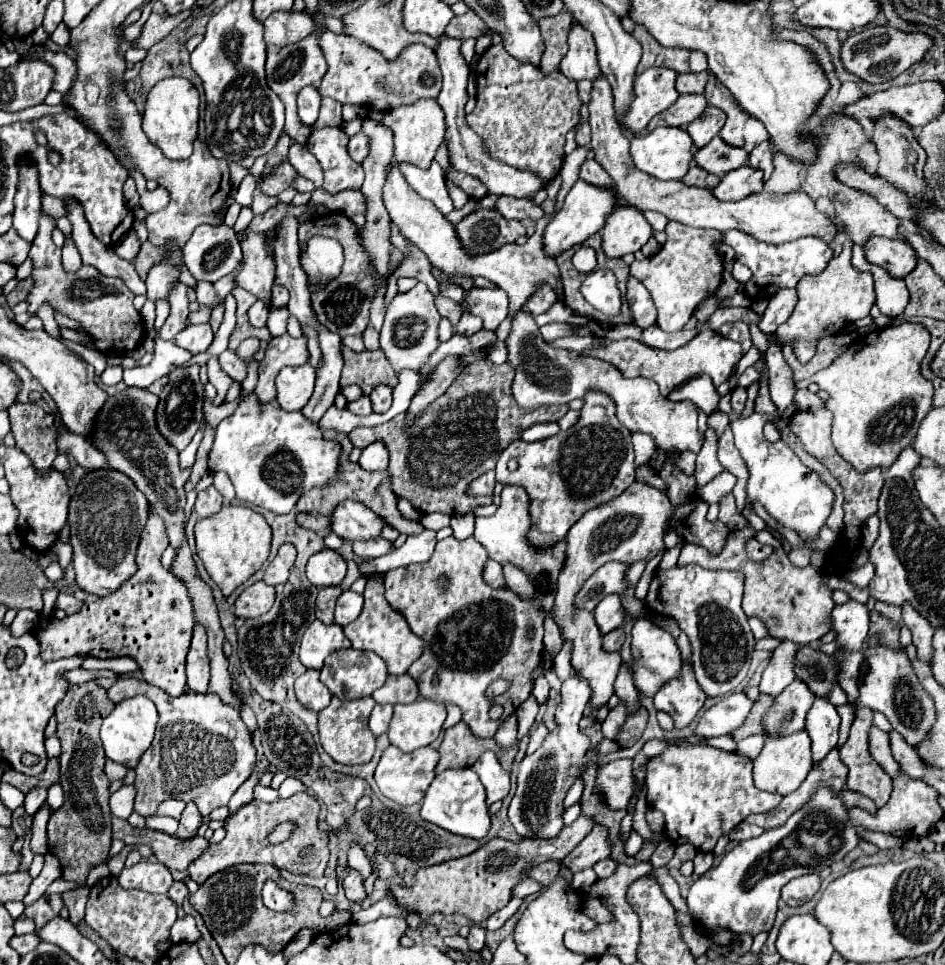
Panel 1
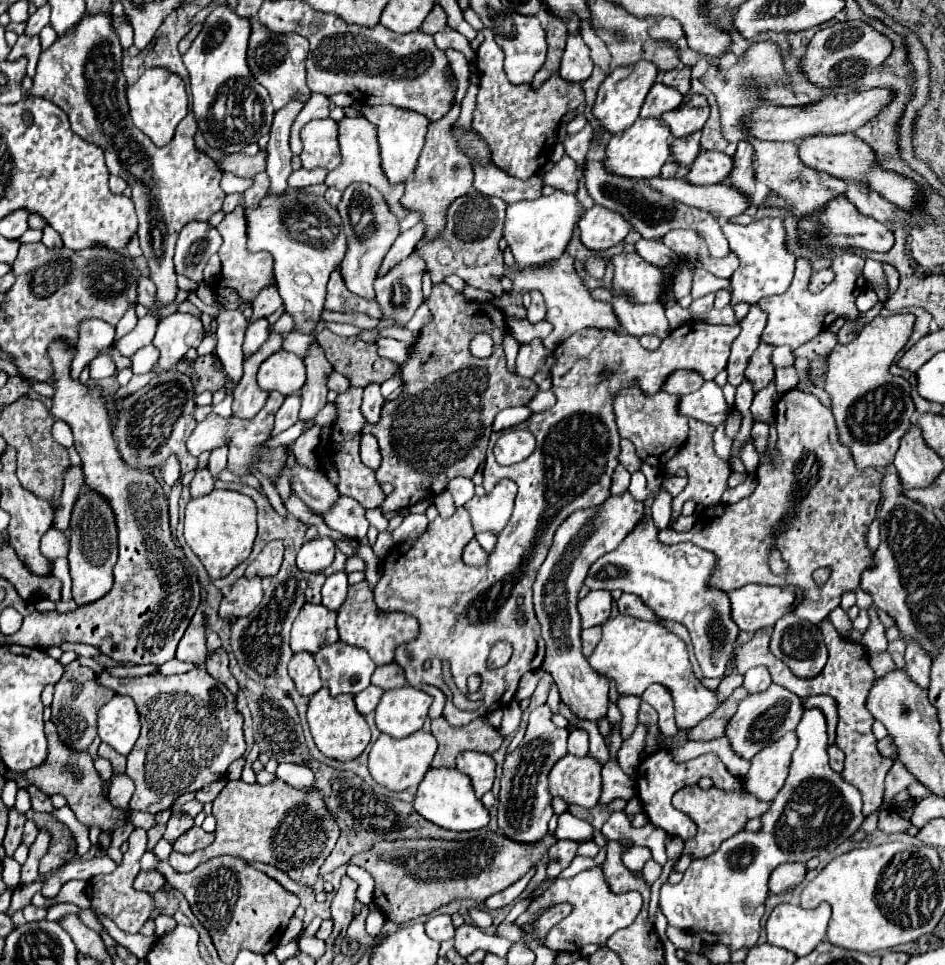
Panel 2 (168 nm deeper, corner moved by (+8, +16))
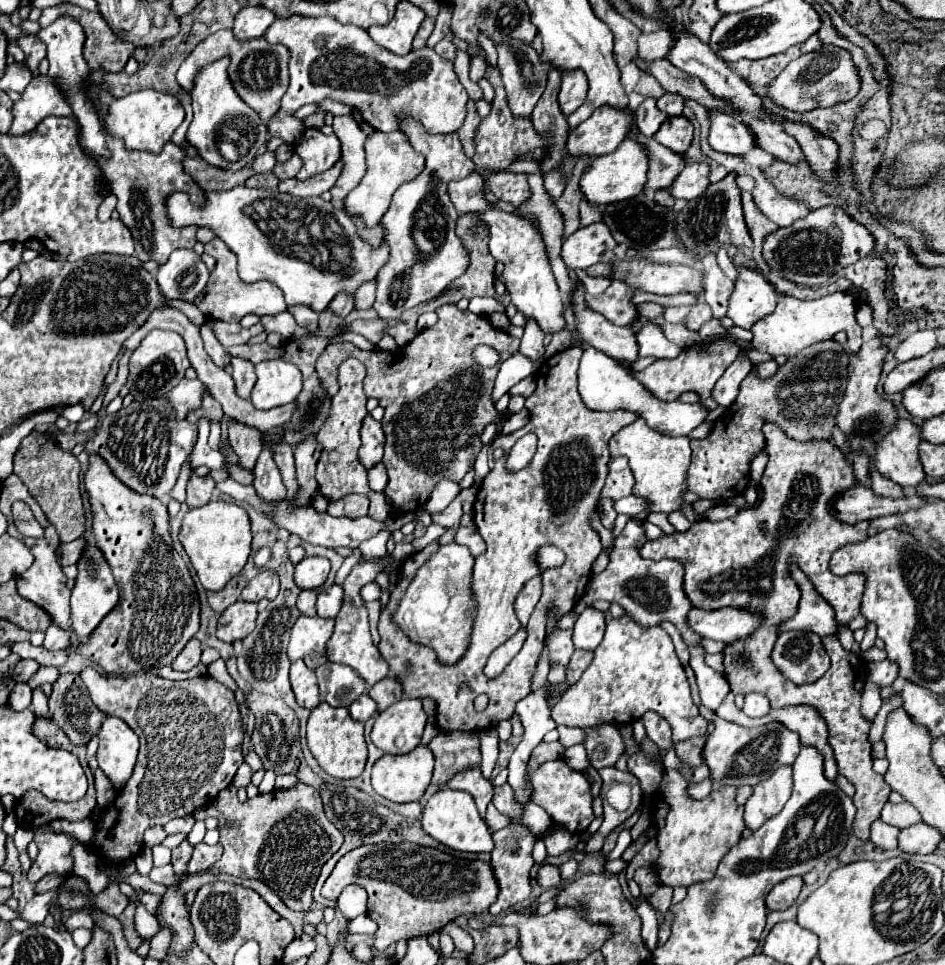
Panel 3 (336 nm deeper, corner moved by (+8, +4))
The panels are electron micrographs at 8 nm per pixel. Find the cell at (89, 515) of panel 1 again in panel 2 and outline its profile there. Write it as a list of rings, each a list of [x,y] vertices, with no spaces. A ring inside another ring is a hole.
[[[83,492],[77,498],[71,516],[71,552],[69,566],[73,578],[73,600],[77,606],[103,598],[113,588],[113,566],[117,562],[117,526],[109,504],[95,492]]]

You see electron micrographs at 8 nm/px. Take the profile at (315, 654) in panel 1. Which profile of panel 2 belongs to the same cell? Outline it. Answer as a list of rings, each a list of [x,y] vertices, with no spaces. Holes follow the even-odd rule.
[[[305,604],[291,628],[291,650],[315,654],[321,646],[337,642],[335,616],[337,612],[327,610],[325,606]]]

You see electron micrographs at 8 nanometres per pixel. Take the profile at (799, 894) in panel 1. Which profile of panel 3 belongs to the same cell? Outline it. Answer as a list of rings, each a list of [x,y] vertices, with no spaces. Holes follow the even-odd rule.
[[[791,876],[783,882],[779,882],[769,894],[767,894],[767,908],[769,910],[785,910],[789,908],[795,898],[799,896],[803,888],[803,878],[801,876]]]

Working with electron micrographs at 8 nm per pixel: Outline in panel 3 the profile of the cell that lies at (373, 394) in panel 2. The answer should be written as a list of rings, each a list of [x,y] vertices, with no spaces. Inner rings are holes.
[[[367,414],[363,420],[363,428],[361,428],[361,448],[359,448],[359,458],[363,462],[365,468],[381,462],[383,456],[383,444],[385,444],[385,436],[381,430],[381,424]]]

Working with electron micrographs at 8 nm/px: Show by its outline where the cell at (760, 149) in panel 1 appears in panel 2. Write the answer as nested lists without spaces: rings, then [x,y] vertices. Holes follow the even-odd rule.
[[[745,140],[739,142],[737,152],[733,156],[733,172],[727,178],[727,184],[733,184],[745,196],[753,196],[755,192],[755,176],[753,176],[753,146]]]

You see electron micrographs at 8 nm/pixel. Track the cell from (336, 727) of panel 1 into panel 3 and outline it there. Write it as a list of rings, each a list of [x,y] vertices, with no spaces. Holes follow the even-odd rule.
[[[321,702],[317,708],[313,708],[309,720],[307,720],[307,744],[319,766],[335,778],[357,778],[367,760],[367,744],[363,738],[363,724],[355,722],[349,716],[347,708],[333,708],[325,702]]]

